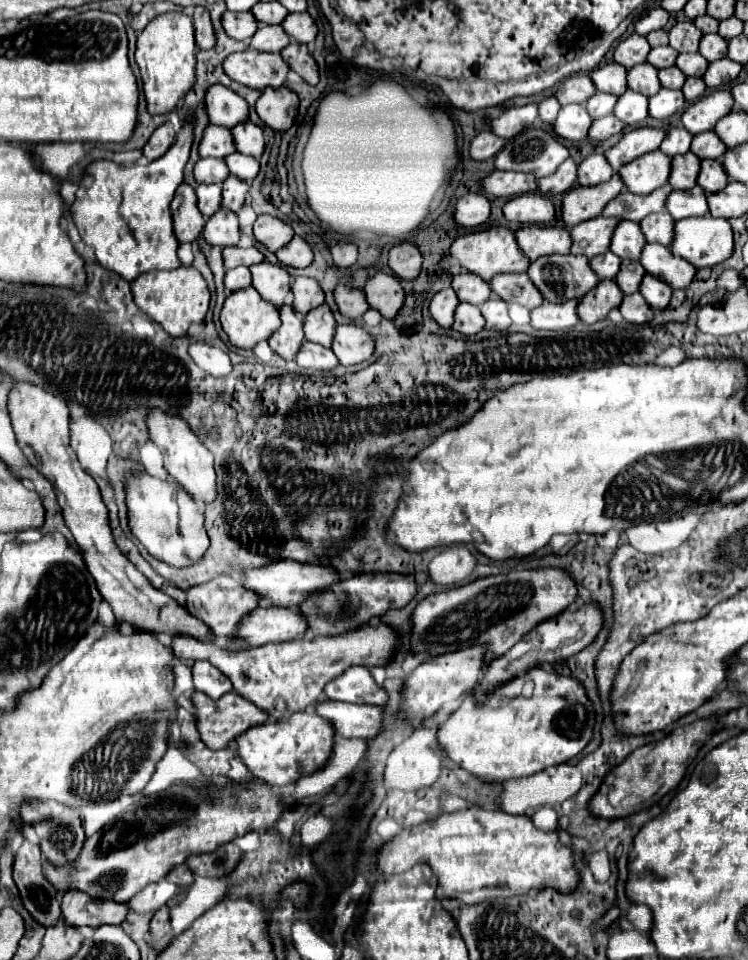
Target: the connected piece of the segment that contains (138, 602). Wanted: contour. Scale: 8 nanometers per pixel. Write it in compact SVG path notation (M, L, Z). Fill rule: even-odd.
M18 382L10 392L8 410L20 450L34 468L38 468L48 480L52 480L52 484L56 484L54 490L64 510L66 526L72 530L76 544L82 548L86 566L94 576L102 598L112 606L116 620L128 622L148 632L180 632L196 636L200 640L210 640L212 636L208 628L202 624L202 620L190 616L190 612L186 612L184 606L180 606L168 594L156 590L114 544L112 530L108 524L108 510L100 498L98 484L86 470L82 470L76 452L70 448L70 412L66 408L66 402L58 400L58 396L46 392L40 386Z

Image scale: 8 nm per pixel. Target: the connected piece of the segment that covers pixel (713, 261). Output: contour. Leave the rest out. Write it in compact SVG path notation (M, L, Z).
M710 214L702 218L684 218L674 224L674 244L670 250L694 268L722 264L732 256L732 228L728 220Z

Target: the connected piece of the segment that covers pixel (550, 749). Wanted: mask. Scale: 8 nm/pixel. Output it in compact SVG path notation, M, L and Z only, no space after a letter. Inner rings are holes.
M534 666L526 674L514 676L508 682L494 688L488 694L488 700L484 704L474 702L472 694L474 692L468 692L460 708L454 710L448 716L448 720L438 726L436 740L442 752L454 764L468 770L480 780L506 782L510 778L522 778L522 776L536 774L548 766L558 766L578 756L592 738L592 726L594 726L592 704L586 698L586 692L580 686L580 682L570 676L562 676L558 672L546 672Z

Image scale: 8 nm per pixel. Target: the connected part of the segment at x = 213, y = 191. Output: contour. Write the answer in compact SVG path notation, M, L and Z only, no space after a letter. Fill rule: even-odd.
M198 184L196 186L196 196L198 196L198 208L200 212L208 218L212 216L218 208L220 208L220 202L222 202L222 196L220 196L220 184Z

